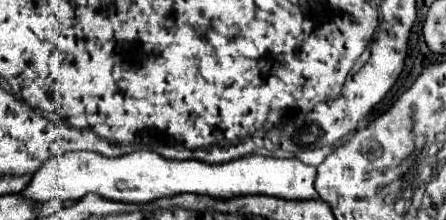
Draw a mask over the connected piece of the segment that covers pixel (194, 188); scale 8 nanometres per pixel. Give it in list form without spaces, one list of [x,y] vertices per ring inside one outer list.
[[[73,151],[51,157],[37,169],[29,185],[21,191],[27,201],[47,203],[47,201],[77,201],[87,193],[101,195],[113,201],[125,203],[149,203],[161,197],[173,197],[181,193],[209,195],[213,199],[231,199],[241,195],[271,195],[279,199],[317,199],[313,187],[315,167],[301,163],[299,159],[277,159],[263,155],[245,155],[229,163],[209,165],[195,159],[171,161],[155,151],[133,151],[121,157],[105,157],[93,151]]]

